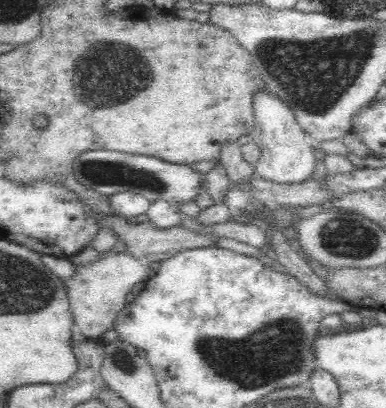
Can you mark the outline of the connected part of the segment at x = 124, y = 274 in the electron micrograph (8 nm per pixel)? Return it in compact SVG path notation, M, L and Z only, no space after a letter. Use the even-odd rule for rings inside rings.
M126 251L124 253L104 253L103 256L93 262L79 266L79 271L69 281L65 282L67 293L70 295L70 304L75 315L76 327L78 331L86 337L87 340L95 340L101 337L105 331L112 329L118 320L118 317L123 313L127 307L127 295L131 293L134 285L146 281L147 273L152 272L154 266L144 266L137 258L129 255Z

